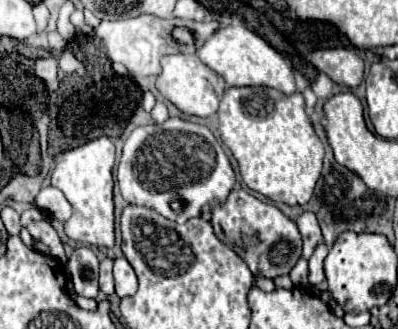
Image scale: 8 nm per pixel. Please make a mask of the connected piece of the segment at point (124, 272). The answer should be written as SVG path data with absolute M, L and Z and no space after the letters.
M124 257L114 261L114 281L116 281L116 295L118 297L134 295L138 289L134 269L130 267L130 263Z

